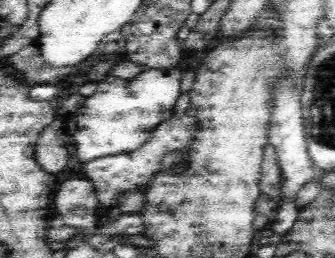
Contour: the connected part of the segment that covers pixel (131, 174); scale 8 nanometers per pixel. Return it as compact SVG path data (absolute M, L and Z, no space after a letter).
M188 114L186 116L172 116L170 120L164 120L160 126L156 126L150 140L146 144L142 144L142 148L138 148L136 152L96 158L96 160L84 164L82 172L84 172L86 180L96 190L100 210L110 212L112 208L118 208L122 204L122 196L128 196L128 194L140 194L142 196L144 190L150 190L154 186L154 178L158 174L162 174L162 170L160 170L162 156L166 152L172 152L172 150L188 152L192 140L194 140L194 134L196 134L194 130L198 130L194 116L188 116Z

